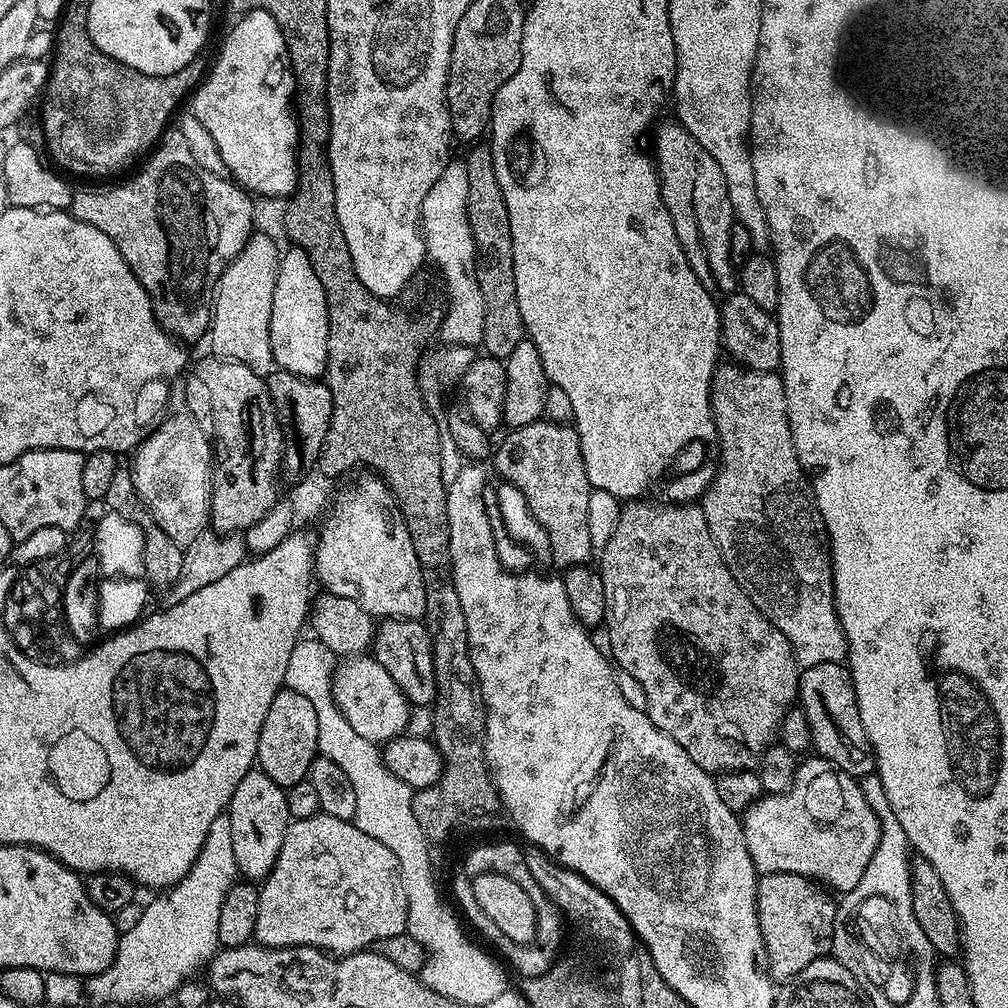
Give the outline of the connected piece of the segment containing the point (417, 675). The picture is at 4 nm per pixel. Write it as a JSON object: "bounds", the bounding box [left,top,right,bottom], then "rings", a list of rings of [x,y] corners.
{"bounds":[370,619,437,705],"rings":[[[381,619],[376,625],[376,635],[372,638],[370,652],[379,664],[386,666],[386,674],[390,674],[390,678],[394,678],[394,682],[402,690],[409,705],[435,705],[437,690],[434,654],[432,653],[432,633],[429,625],[423,619]]]}

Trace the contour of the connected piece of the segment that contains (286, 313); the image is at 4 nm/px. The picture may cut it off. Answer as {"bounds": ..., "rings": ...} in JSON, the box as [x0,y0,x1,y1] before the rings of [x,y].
{"bounds":[270,246,329,378],"rings":[[[295,246],[285,247],[280,257],[278,278],[274,282],[274,306],[270,306],[270,350],[276,359],[276,368],[309,378],[323,377],[328,371],[329,338],[326,290],[322,290],[322,282],[318,282],[318,274],[314,274],[314,266],[310,266],[306,250]]]}

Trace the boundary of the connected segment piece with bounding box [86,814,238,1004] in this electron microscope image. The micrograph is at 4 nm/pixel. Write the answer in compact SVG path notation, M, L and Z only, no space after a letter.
M228 815L214 818L210 825L210 834L190 870L182 879L167 889L157 900L144 904L142 919L134 925L134 930L123 933L116 951L114 962L105 972L87 977L86 996L96 1004L136 1004L139 1000L160 1000L173 993L189 978L195 977L196 971L203 969L220 948L218 938L218 914L222 910L222 898L226 898L229 888L237 883L238 869L234 858L234 837L230 834Z

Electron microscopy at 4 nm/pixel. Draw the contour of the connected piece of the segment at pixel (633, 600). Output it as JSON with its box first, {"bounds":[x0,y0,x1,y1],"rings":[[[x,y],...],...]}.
{"bounds":[598,498,802,774],"rings":[[[640,498],[635,502],[625,503],[621,507],[624,509],[621,510],[620,517],[617,518],[616,525],[613,526],[612,533],[609,534],[608,541],[604,544],[604,549],[601,552],[599,549],[598,552],[598,560],[600,556],[598,571],[602,578],[602,586],[606,590],[606,627],[610,632],[611,659],[619,671],[630,674],[642,686],[642,691],[646,693],[644,711],[648,713],[650,722],[654,722],[654,726],[658,726],[658,730],[662,730],[670,738],[674,738],[674,742],[678,742],[678,746],[682,746],[682,750],[686,750],[686,754],[690,754],[690,758],[694,758],[694,762],[698,762],[698,766],[702,766],[702,770],[706,770],[709,774],[719,774],[722,772],[747,772],[755,769],[759,765],[760,759],[764,757],[768,745],[777,739],[784,715],[797,703],[802,669],[796,663],[794,650],[790,646],[786,634],[782,634],[782,630],[778,630],[778,626],[771,624],[760,613],[758,606],[754,606],[754,602],[750,602],[746,590],[742,590],[742,586],[726,566],[726,562],[710,534],[710,526],[706,526],[706,518],[699,503],[647,504],[646,501],[647,499]]]}

